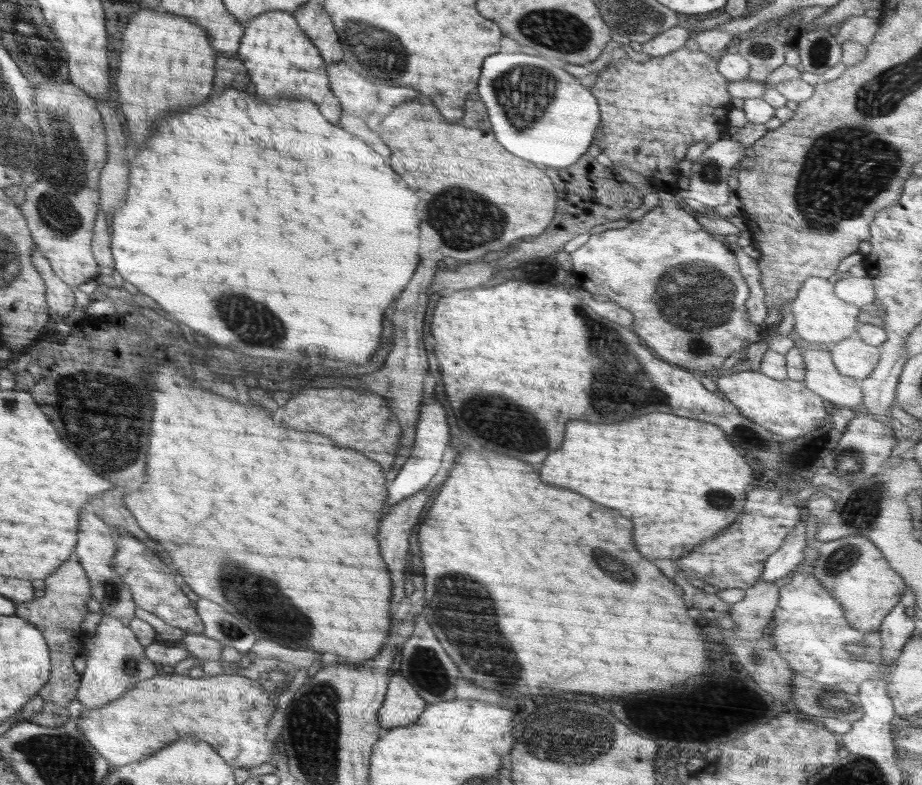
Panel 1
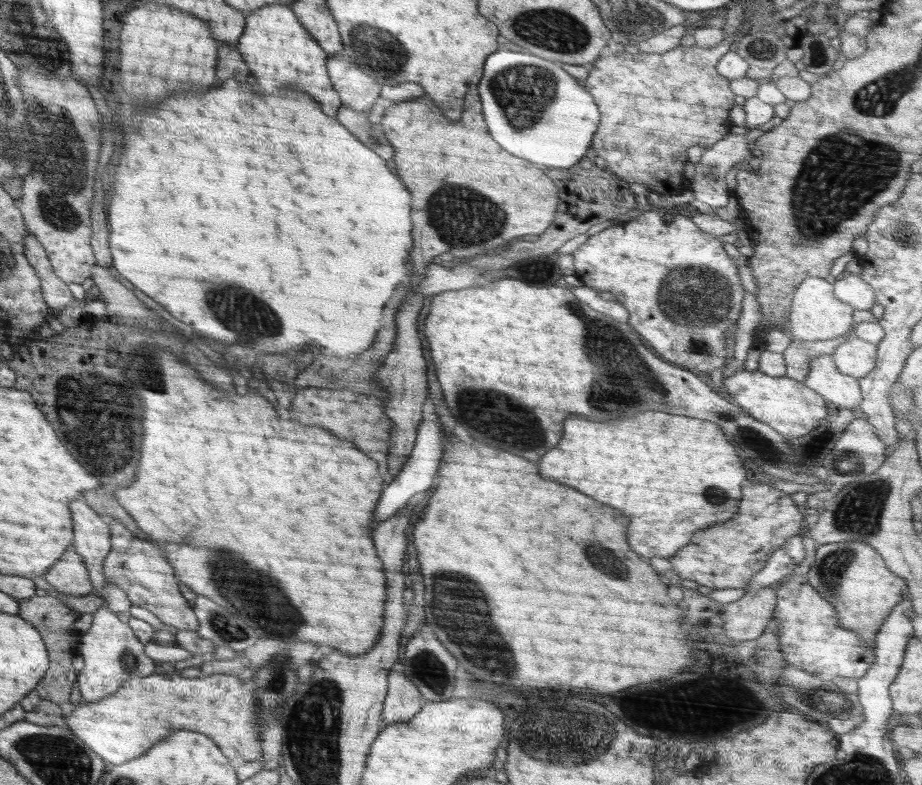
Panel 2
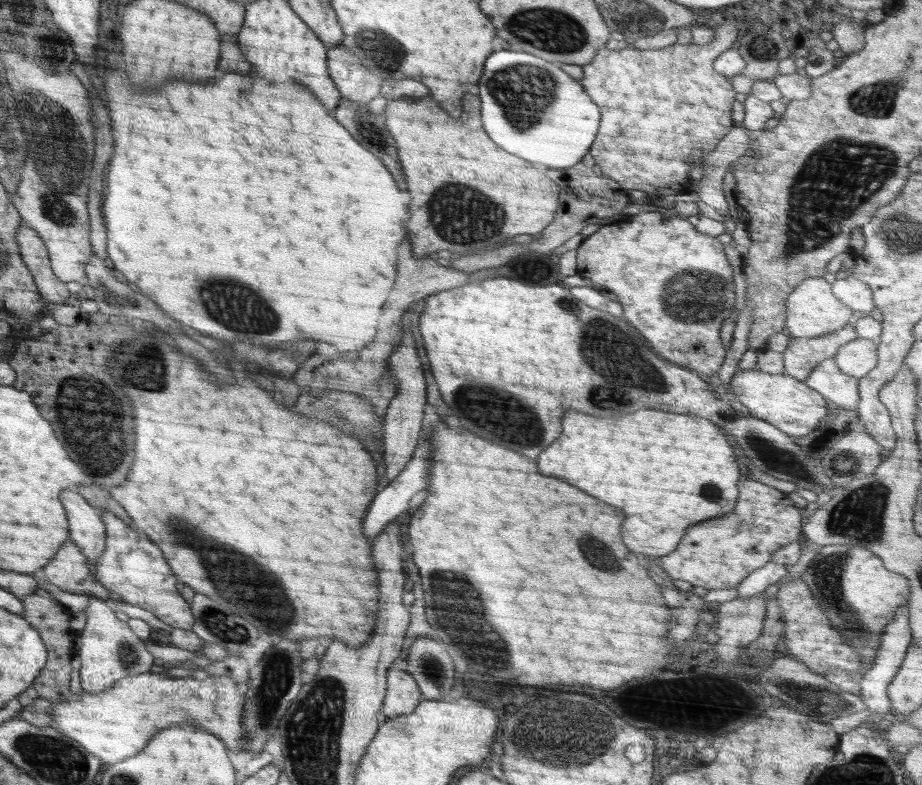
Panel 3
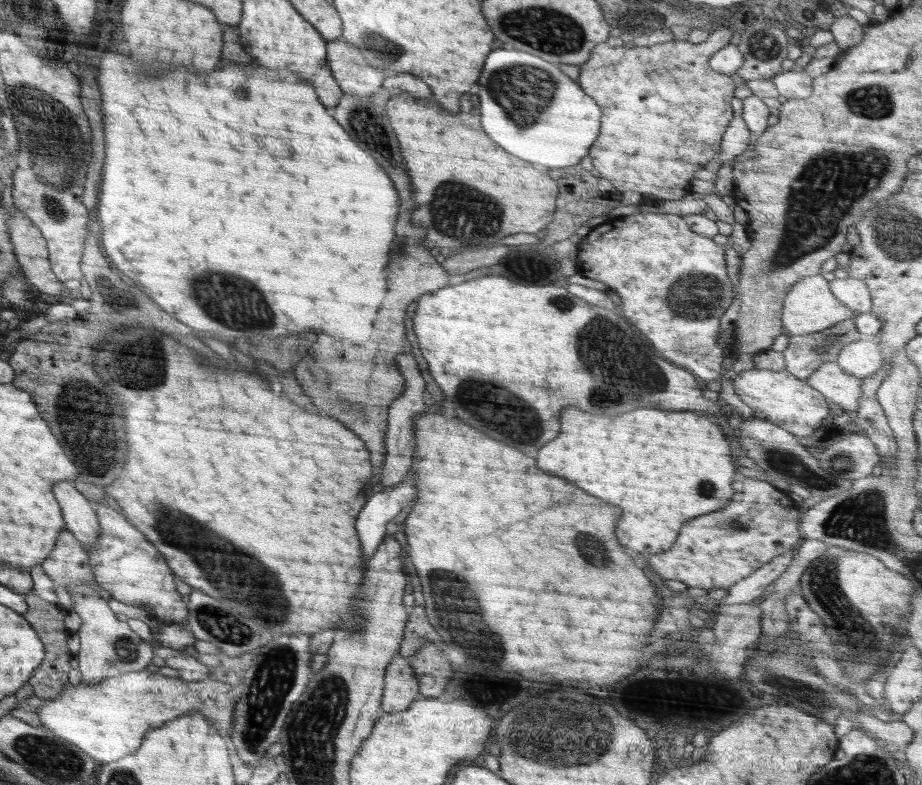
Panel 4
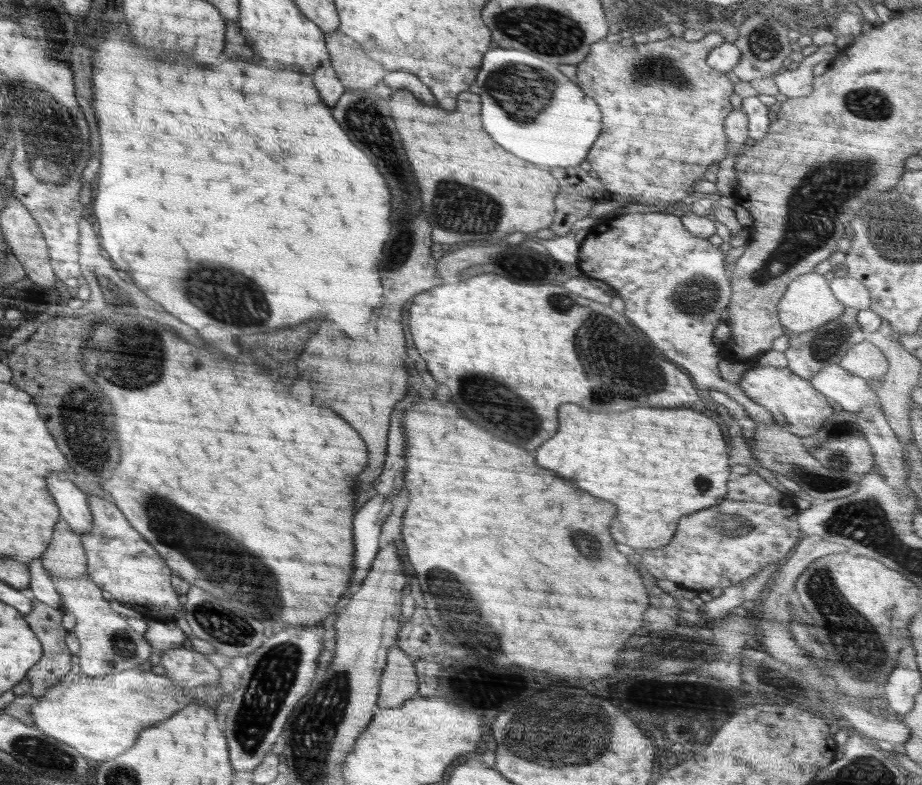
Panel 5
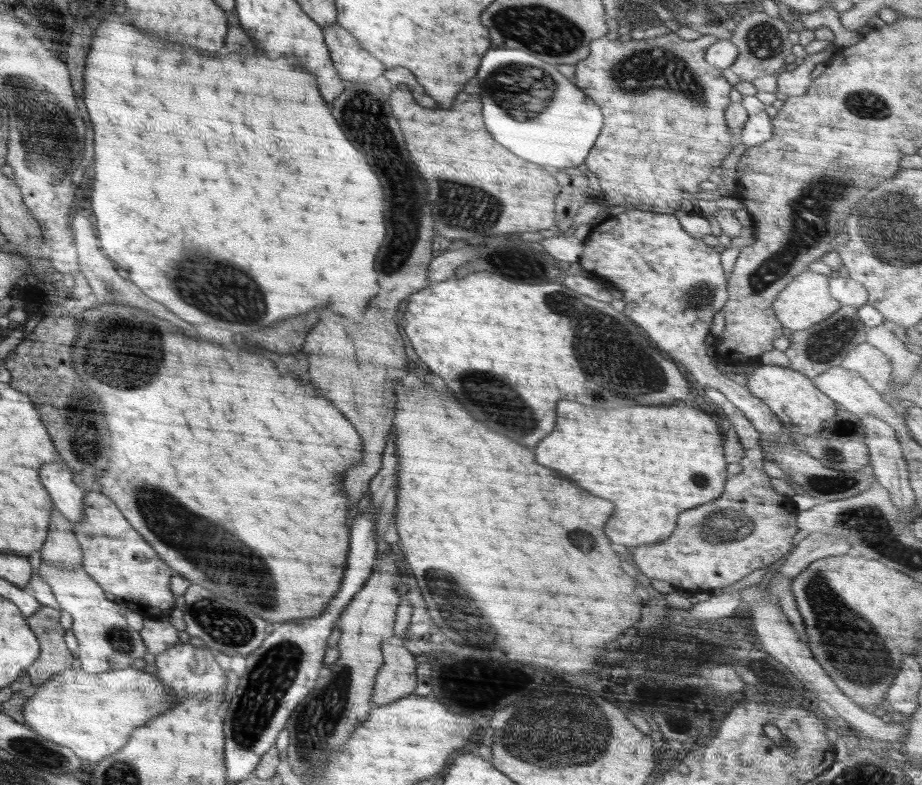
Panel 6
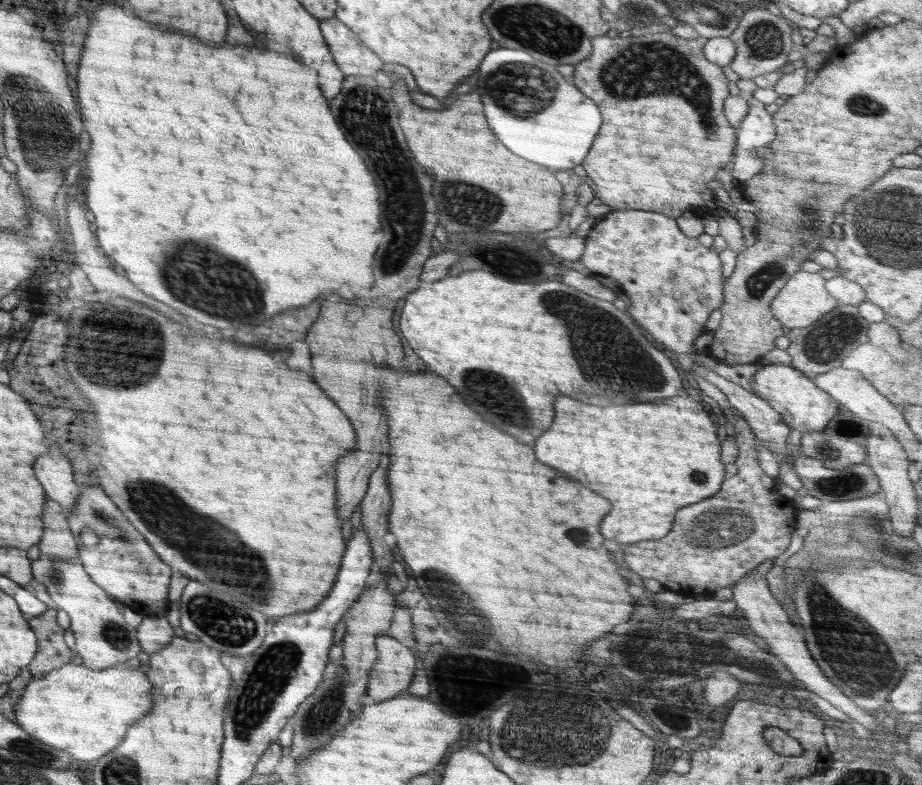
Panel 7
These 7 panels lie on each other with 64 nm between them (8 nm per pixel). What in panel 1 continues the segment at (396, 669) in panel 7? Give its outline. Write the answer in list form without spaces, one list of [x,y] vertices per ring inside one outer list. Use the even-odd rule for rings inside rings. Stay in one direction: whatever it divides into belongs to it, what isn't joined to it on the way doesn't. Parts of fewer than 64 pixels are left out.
[[[392,672],[377,723],[384,731],[399,726],[412,726],[427,705],[427,702],[420,698],[414,687],[410,686],[399,672]]]

